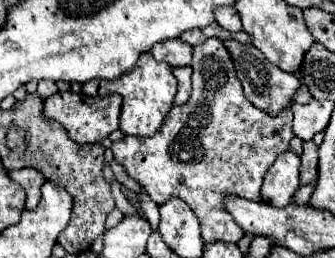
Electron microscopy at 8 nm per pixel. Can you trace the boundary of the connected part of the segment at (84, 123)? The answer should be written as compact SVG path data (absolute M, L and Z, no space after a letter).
M56 92L54 96L44 100L44 114L56 122L60 122L70 138L78 144L98 144L104 138L108 138L114 130L118 130L118 120L120 120L120 106L122 100L118 94L110 96L100 96L100 98L88 98L84 94L76 92Z

